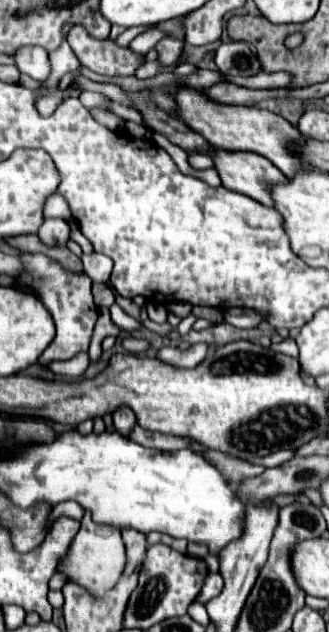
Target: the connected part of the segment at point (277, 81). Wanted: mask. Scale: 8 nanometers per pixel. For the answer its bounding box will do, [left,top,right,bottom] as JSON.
[223,71,293,89]

